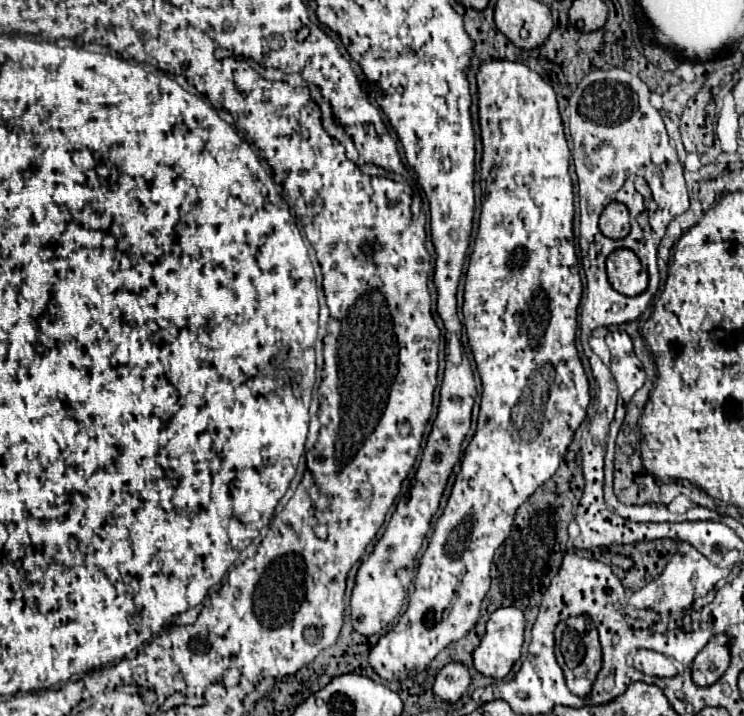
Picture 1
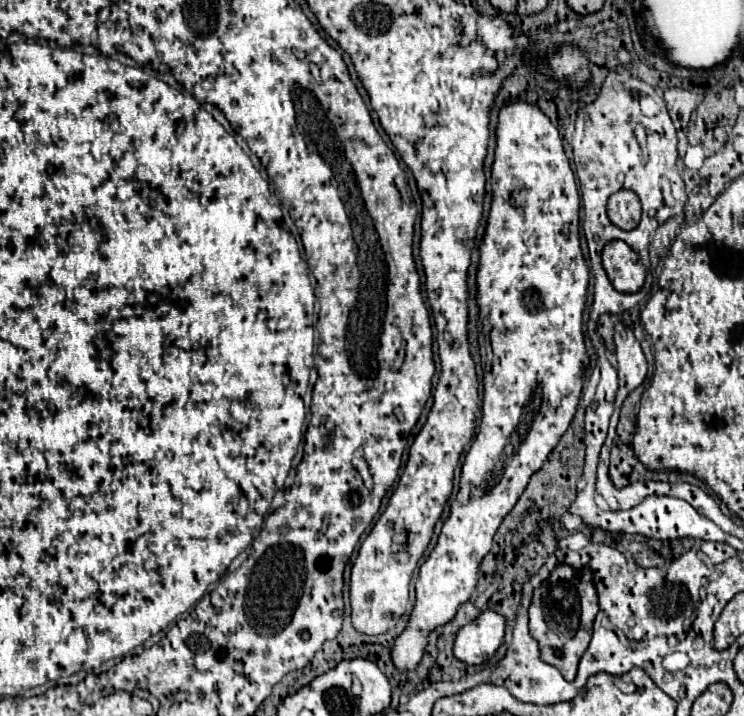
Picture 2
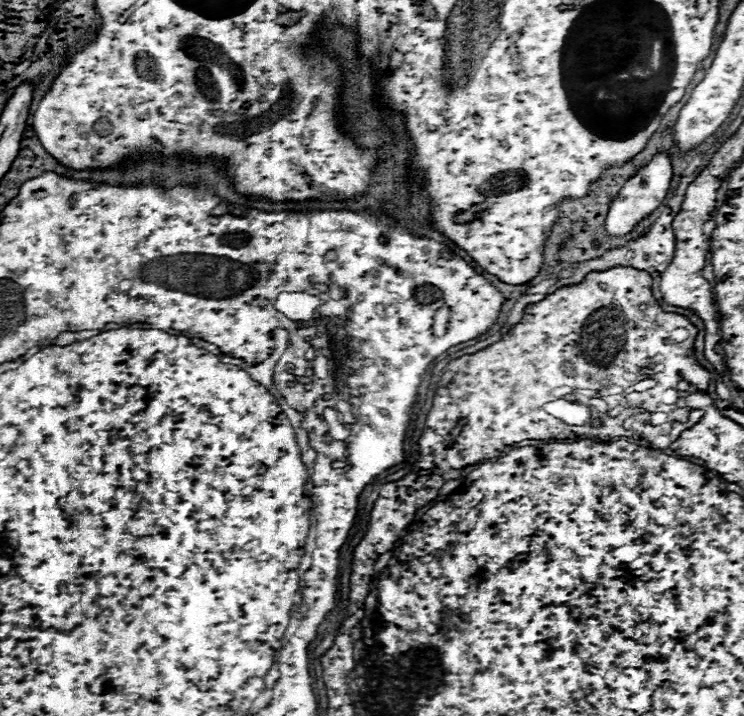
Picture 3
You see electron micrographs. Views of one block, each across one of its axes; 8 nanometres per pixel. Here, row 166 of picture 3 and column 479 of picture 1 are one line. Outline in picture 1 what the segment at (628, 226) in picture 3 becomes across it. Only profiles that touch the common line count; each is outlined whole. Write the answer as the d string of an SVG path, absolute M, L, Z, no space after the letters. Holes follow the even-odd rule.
M516 606L498 608L496 612L492 612L492 616L486 624L486 632L480 638L480 644L476 646L476 650L472 652L472 664L484 676L492 676L496 680L502 680L512 670L514 662L520 658L522 642L524 642L524 616L522 616L522 610L518 610Z

